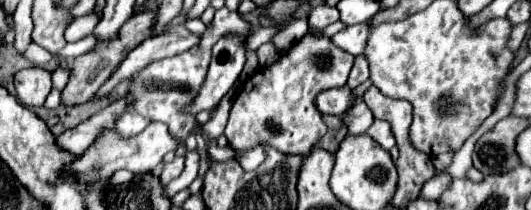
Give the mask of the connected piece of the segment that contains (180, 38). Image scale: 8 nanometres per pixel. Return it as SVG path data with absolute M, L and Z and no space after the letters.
M184 24L172 26L168 28L164 34L156 36L156 38L148 38L144 40L140 46L136 46L120 64L120 68L112 74L112 78L96 92L96 98L106 96L108 92L112 92L124 78L134 76L136 72L144 70L144 66L150 66L154 60L160 58L168 58L168 56L176 56L182 54L190 48L194 48L196 44L200 44L202 34L194 34L190 32Z

